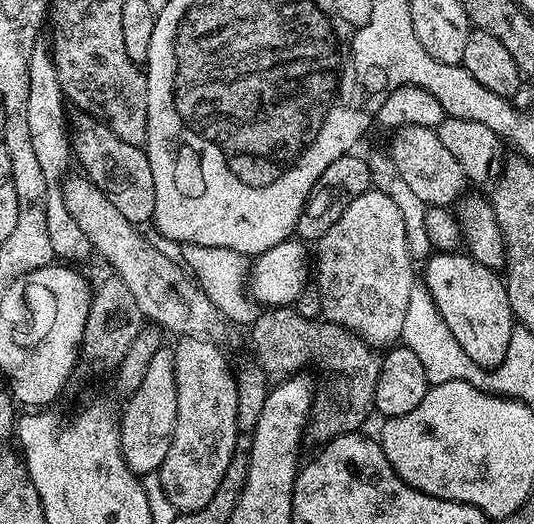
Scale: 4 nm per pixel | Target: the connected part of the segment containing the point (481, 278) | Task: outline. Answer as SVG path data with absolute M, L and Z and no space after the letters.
M434 252L424 262L423 284L428 289L435 307L447 327L455 335L459 347L475 359L475 363L486 367L496 367L503 363L511 343L515 318L502 274L495 269L483 267L468 252Z

